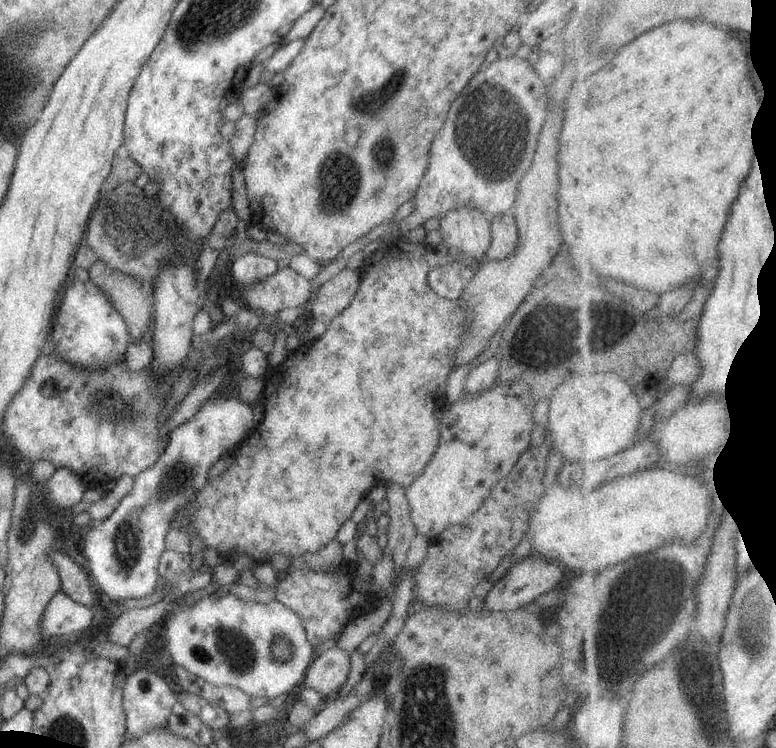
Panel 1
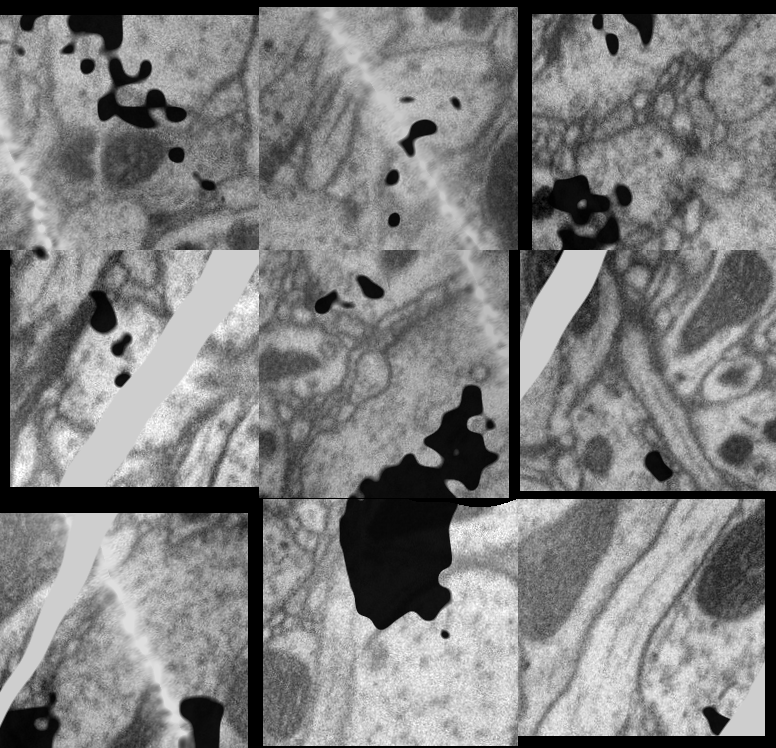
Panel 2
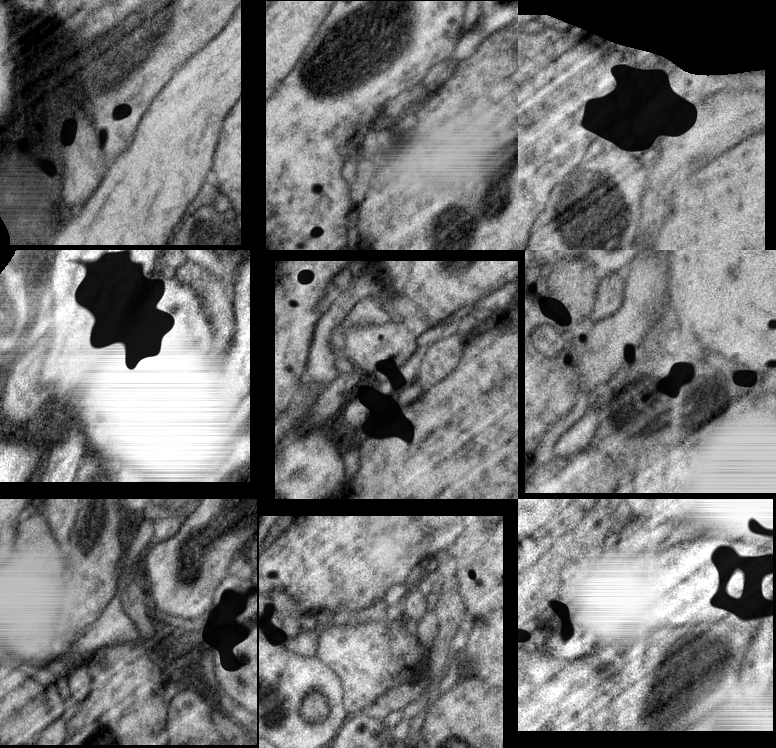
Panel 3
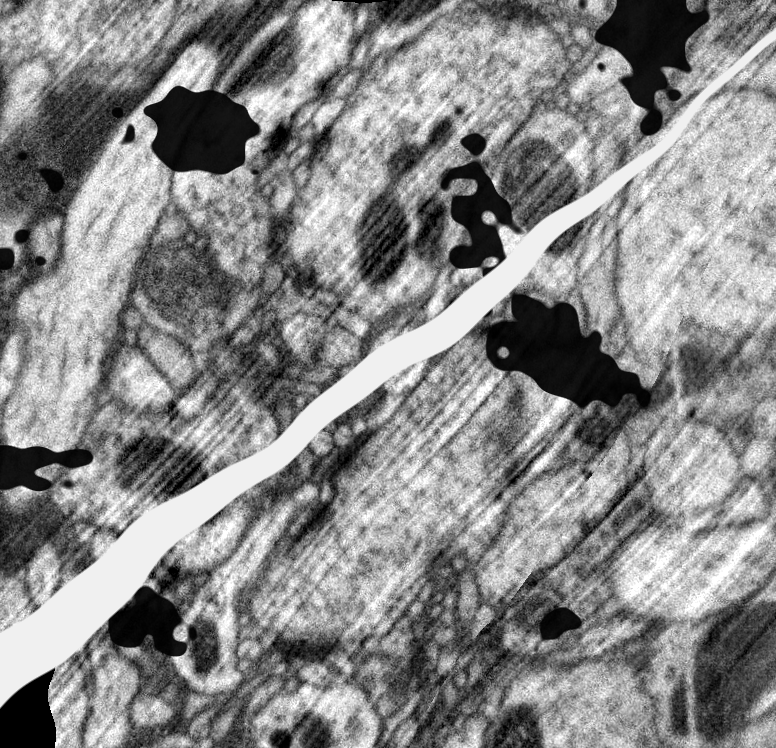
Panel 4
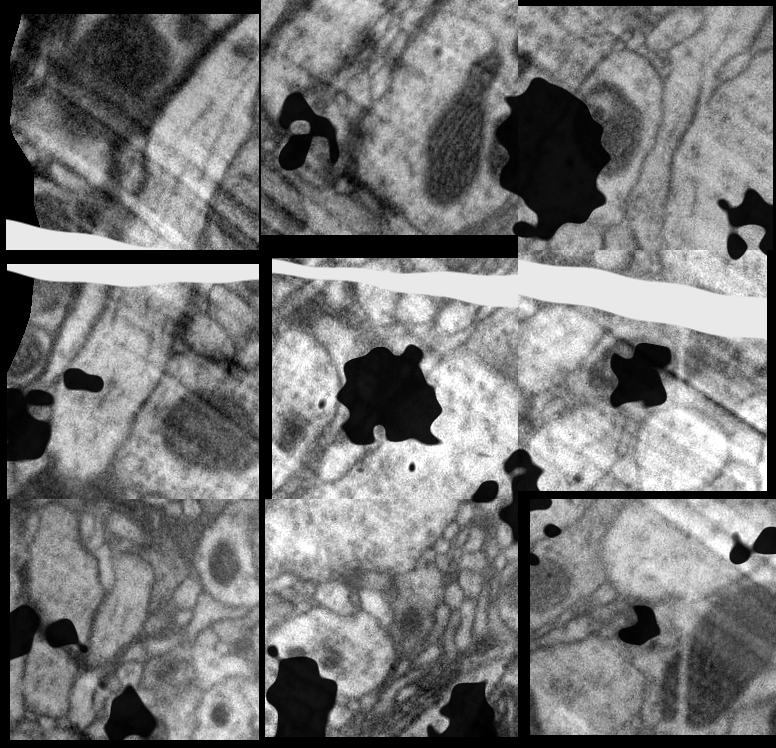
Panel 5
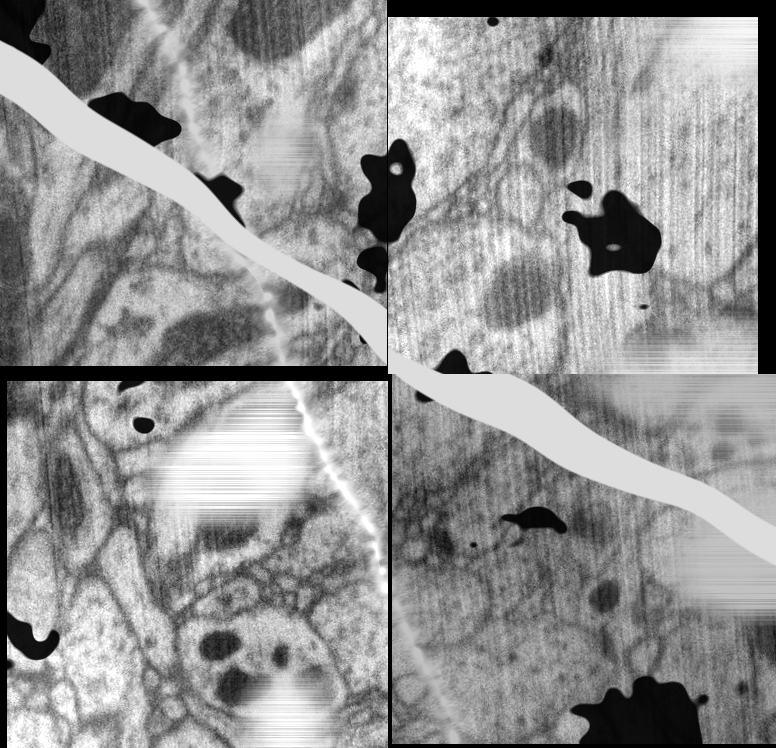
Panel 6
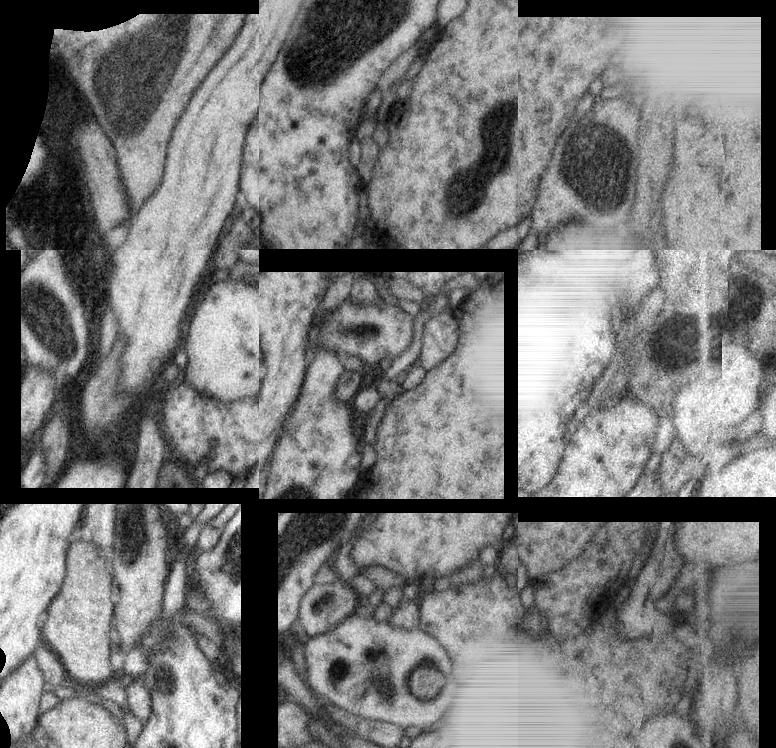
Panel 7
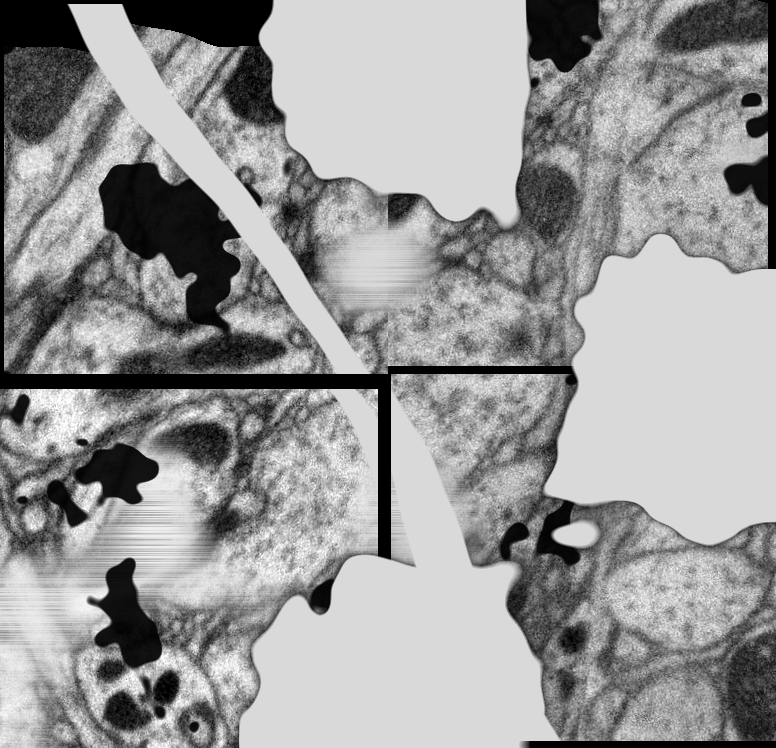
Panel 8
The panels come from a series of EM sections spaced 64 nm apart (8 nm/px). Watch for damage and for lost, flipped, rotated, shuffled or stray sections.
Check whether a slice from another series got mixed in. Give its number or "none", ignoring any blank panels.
none

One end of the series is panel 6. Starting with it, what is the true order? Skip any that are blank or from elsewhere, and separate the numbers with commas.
6, 8, 2, 7, 3, 1, 4, 5

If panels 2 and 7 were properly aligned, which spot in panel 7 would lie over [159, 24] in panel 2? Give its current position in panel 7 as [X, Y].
[742, 186]

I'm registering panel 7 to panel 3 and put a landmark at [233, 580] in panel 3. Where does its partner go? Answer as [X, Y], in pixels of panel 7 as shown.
[318, 589]

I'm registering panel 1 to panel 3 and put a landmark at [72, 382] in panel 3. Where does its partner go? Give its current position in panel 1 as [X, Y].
[0, 389]

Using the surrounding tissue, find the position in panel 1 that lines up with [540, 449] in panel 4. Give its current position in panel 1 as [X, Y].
[467, 368]

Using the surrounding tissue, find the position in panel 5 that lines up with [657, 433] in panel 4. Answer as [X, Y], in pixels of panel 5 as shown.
[653, 415]

